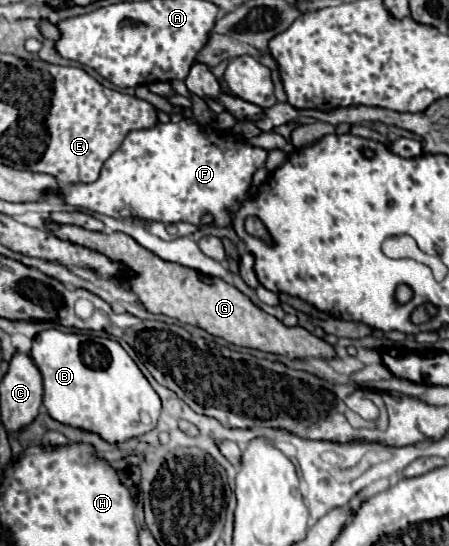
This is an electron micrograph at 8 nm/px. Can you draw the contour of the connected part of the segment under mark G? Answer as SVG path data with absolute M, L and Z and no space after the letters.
M48 222L48 228L52 228L62 240L82 244L86 248L106 254L112 260L120 260L128 264L136 272L136 276L132 278L132 292L140 298L144 308L154 314L166 314L184 324L198 326L212 336L224 338L230 344L288 356L292 360L294 358L296 360L298 358L336 358L334 346L310 334L302 326L292 326L292 328L284 326L278 318L254 306L248 296L244 296L238 288L224 282L222 278L204 278L204 274L200 274L198 270L176 266L176 262L164 262L162 258L156 258L156 254L152 254L150 250L144 250L132 236L124 232L112 232L112 234L90 232L80 226L56 226L52 222Z

